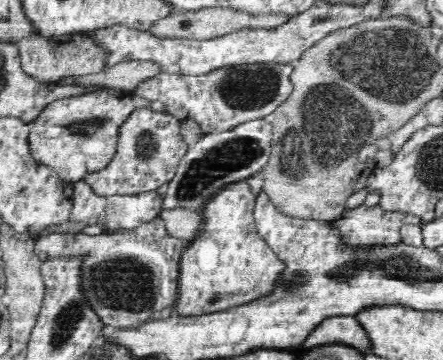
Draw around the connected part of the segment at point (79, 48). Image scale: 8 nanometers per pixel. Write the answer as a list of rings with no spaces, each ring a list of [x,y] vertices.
[[[76,31],[60,36],[44,36],[34,33],[22,37],[16,43],[25,72],[39,82],[48,84],[61,84],[63,79],[70,76],[94,74],[105,67],[102,60],[110,55],[110,49],[102,45],[102,42],[96,41],[88,31]]]

